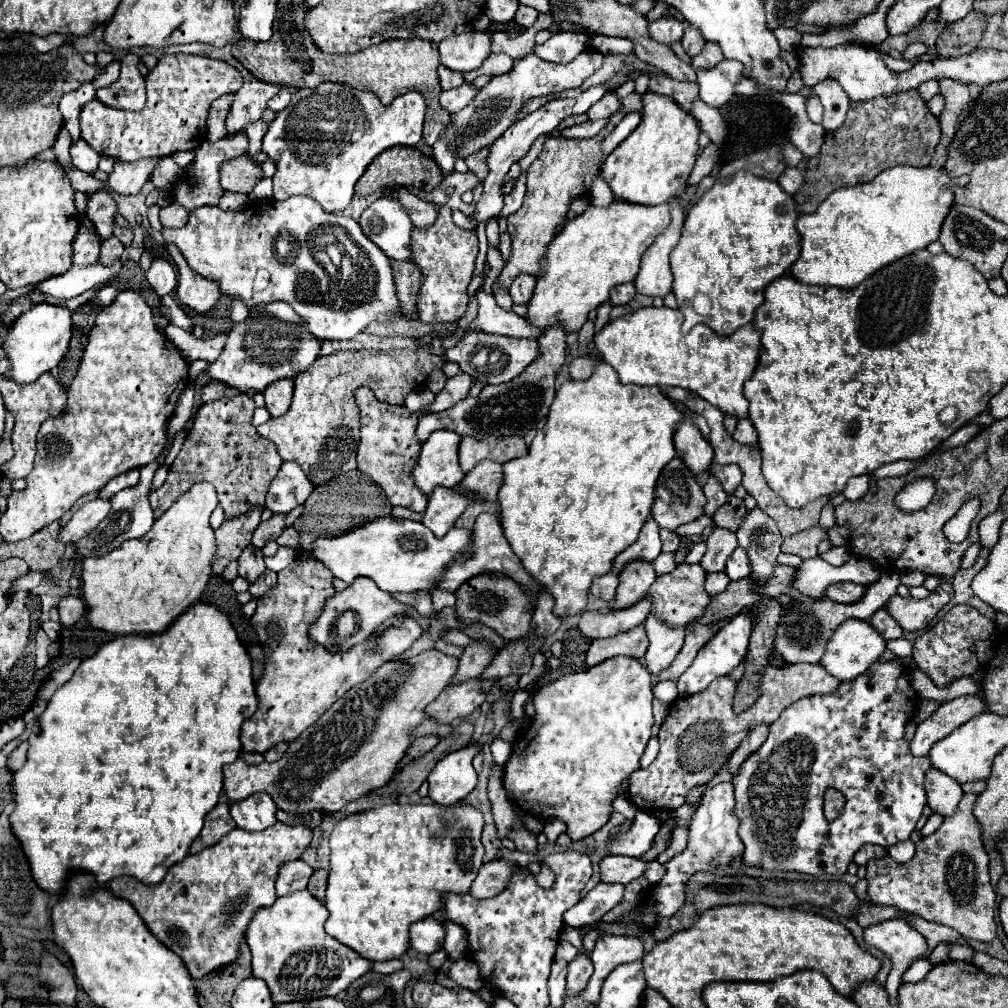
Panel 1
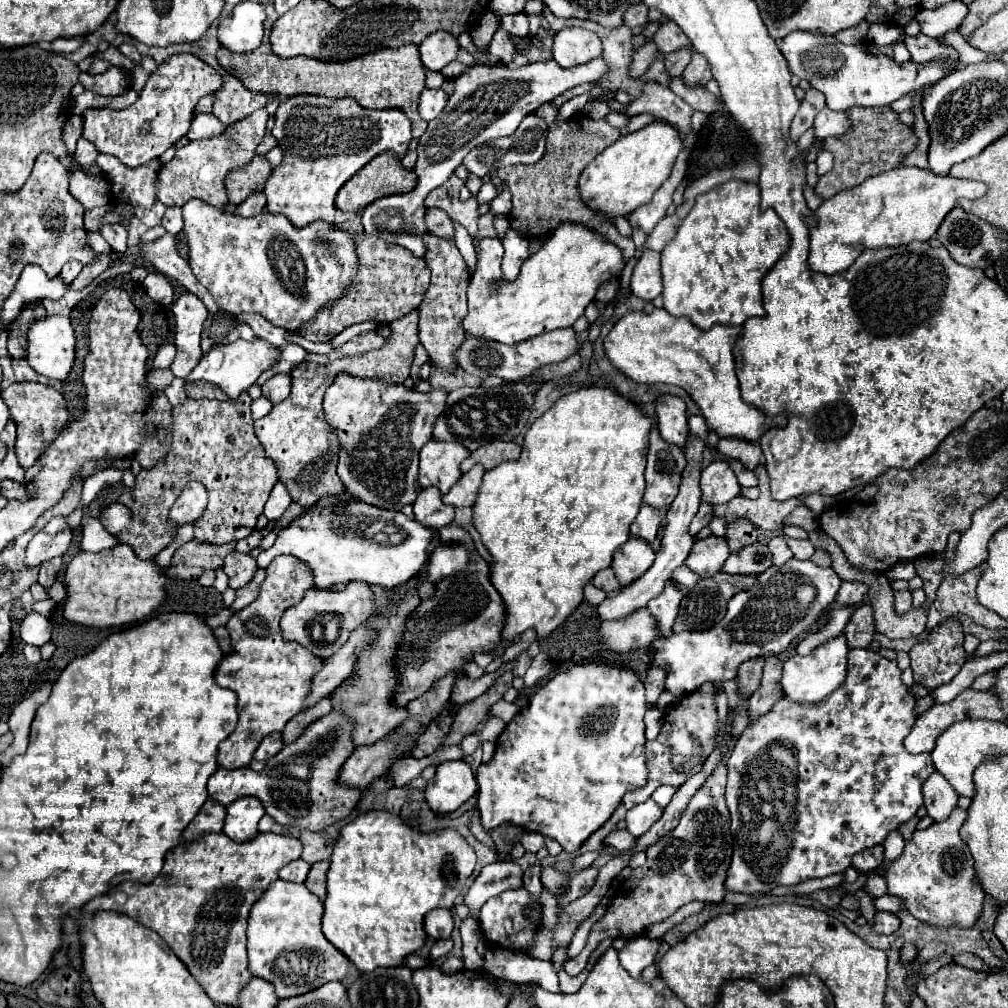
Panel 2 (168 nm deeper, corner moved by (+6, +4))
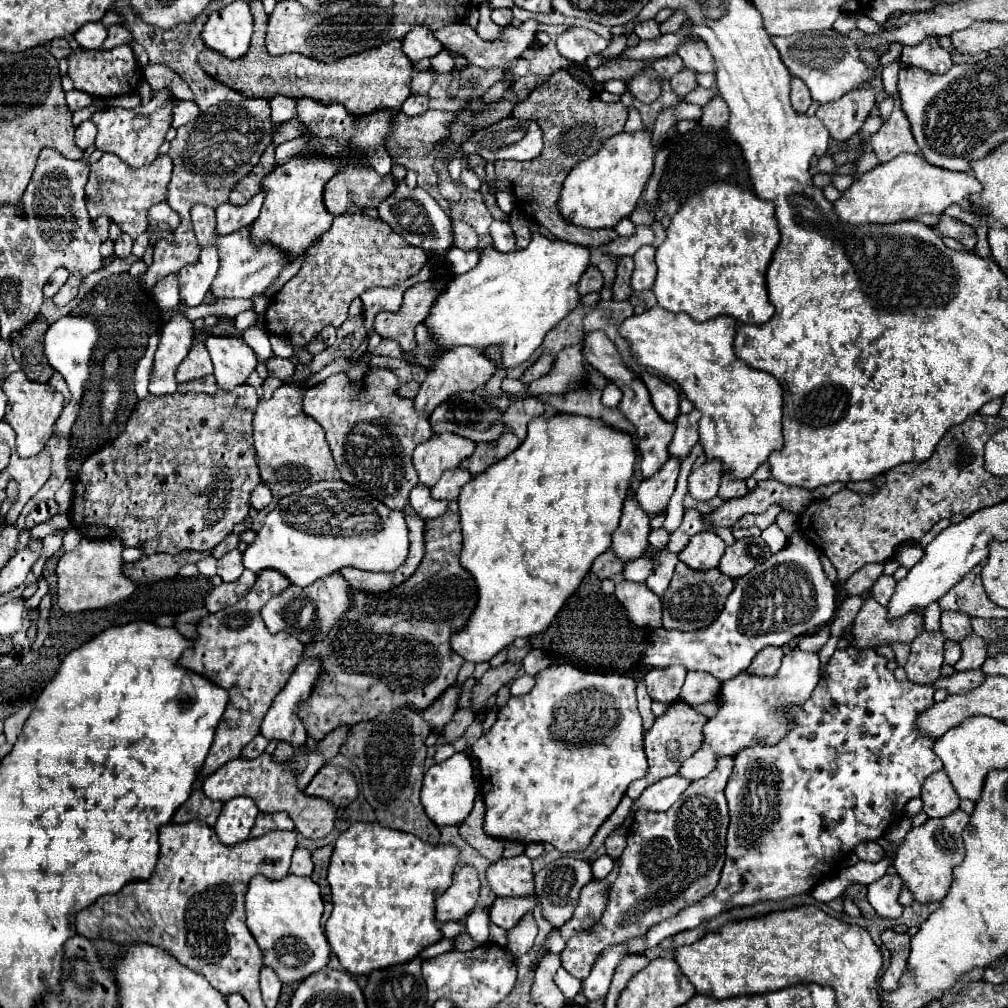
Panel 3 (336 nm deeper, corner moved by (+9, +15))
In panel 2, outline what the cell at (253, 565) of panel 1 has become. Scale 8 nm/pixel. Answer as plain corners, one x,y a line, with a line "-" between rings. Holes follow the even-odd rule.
232,552
232,554
226,556
222,570
228,576
228,586
238,590
238,588
246,586
252,580
252,576
256,574
258,568
256,568
256,560
250,554

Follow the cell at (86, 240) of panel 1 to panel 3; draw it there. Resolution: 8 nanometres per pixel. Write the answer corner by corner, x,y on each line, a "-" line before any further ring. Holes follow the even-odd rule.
57,269
57,271
49,277
49,281
47,281
45,289
43,289
45,297
53,297
53,295
63,287
63,283
67,281
67,277
69,277
69,271
67,271
67,269

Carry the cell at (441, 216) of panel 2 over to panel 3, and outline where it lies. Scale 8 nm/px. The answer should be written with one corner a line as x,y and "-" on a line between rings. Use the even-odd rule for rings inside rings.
451,221
451,225
453,225
455,247
459,247
459,249
477,249
479,238
471,225
467,225
463,221

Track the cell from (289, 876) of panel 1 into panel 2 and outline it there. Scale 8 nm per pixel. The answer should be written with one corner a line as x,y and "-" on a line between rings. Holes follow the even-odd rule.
298,858
298,860
286,864
286,866
280,870
280,878
286,880
286,882
300,882
300,884
302,884
302,882
306,880
308,872
310,872
310,864

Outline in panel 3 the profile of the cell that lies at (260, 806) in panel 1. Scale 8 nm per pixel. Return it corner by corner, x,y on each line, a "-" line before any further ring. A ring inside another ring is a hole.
233,797
233,801
223,803
221,817
215,823
215,833
225,845
235,845
249,837
259,809
247,797

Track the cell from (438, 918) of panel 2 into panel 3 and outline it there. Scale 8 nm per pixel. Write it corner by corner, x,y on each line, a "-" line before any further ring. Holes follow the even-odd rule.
465,865
453,879
453,885
437,897
435,901
435,917
439,923
459,921
463,919
477,903
479,895
479,879
477,871

